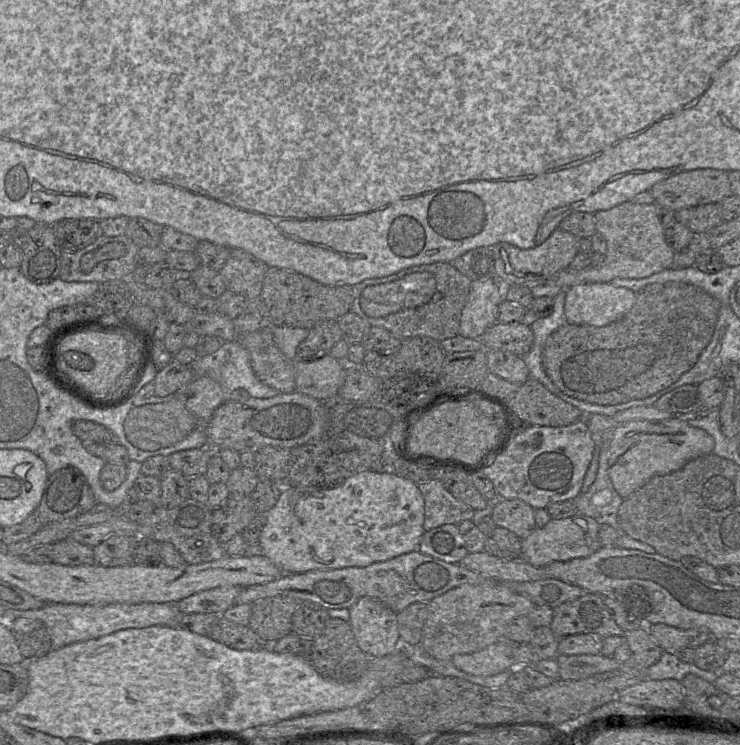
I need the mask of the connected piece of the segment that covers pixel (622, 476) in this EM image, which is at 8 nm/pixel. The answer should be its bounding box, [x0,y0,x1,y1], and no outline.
[608,420,714,499]

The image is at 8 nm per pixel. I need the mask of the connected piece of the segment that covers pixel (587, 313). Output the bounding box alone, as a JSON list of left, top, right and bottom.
[565,282,636,326]

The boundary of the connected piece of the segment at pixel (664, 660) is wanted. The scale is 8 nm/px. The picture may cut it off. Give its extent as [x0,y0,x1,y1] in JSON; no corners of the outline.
[644,652,719,683]

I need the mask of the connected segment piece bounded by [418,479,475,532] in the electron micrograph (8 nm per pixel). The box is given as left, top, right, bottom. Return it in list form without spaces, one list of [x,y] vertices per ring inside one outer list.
[[[439,479],[418,484],[424,499],[424,531],[472,520],[475,510],[456,499]]]

